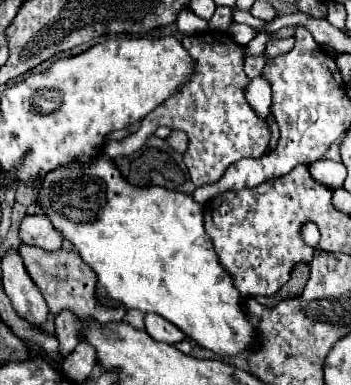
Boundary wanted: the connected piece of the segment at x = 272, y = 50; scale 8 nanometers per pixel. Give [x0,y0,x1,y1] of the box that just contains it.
[265,36,293,58]

